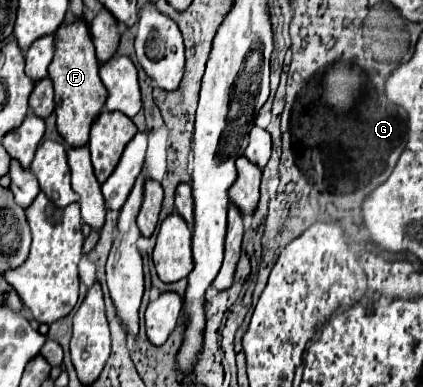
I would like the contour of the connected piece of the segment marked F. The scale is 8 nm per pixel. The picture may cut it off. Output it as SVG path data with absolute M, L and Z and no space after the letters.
M74 19L72 23L62 23L54 33L54 59L48 67L48 77L56 91L56 125L60 135L68 145L78 147L88 143L88 133L94 117L100 113L106 101L106 87L98 75L98 59L90 39L86 19Z

